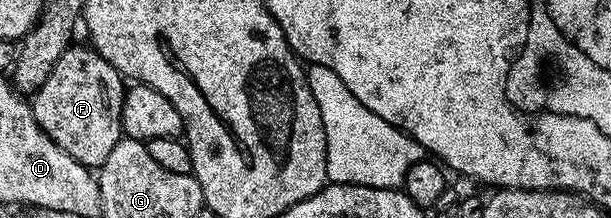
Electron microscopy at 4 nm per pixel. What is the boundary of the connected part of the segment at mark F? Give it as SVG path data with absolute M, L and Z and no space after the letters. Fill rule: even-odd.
M73 44L66 52L62 52L62 56L58 56L58 64L54 64L54 72L46 76L46 84L42 84L42 88L31 95L32 115L34 120L38 120L42 132L50 136L50 140L54 140L62 152L70 152L70 156L74 156L74 160L83 166L99 168L106 156L114 152L114 144L118 144L122 137L120 121L125 89L125 79L114 68L114 64L107 62L91 45Z

